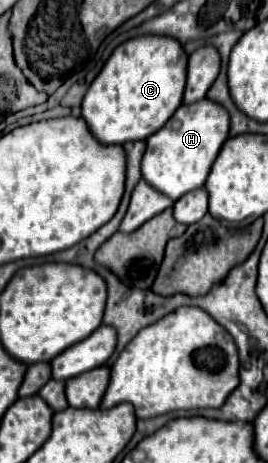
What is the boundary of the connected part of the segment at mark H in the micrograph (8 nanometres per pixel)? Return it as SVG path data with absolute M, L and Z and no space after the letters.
M202 98L194 104L182 104L174 116L154 134L150 136L146 154L142 158L142 176L156 190L164 192L172 200L178 200L186 192L204 186L210 168L228 138L230 116L222 110L220 104Z

